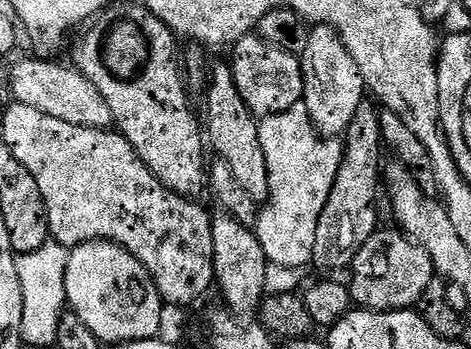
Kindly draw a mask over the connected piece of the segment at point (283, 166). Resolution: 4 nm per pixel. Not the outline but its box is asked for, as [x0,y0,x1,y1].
[253,102,344,268]

